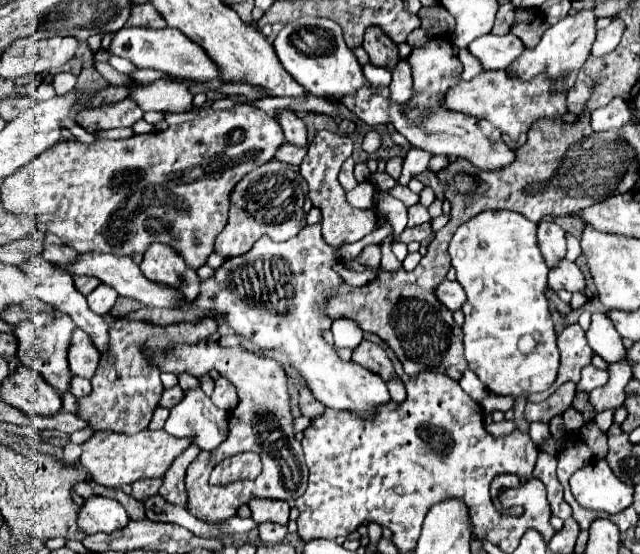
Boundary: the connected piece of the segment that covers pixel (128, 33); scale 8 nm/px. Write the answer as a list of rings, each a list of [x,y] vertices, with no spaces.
[[[125,26],[117,34],[113,34],[111,46],[107,50],[109,50],[111,56],[127,58],[137,68],[153,68],[153,70],[161,70],[165,74],[179,76],[179,78],[191,78],[191,80],[197,80],[197,82],[209,82],[209,80],[215,80],[219,76],[217,66],[201,50],[201,46],[195,44],[193,40],[189,40],[185,34],[181,34],[175,28],[151,30],[151,28],[129,28],[129,26]]]

